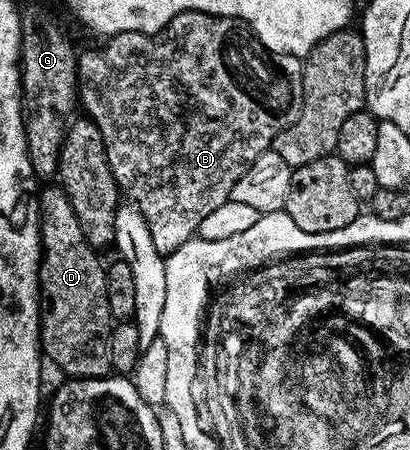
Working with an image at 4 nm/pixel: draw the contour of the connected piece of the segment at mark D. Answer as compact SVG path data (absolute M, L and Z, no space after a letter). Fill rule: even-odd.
M61 186L47 188L38 193L39 202L39 339L41 352L71 378L94 378L106 376L112 371L110 362L111 334L113 317L109 310L109 298L105 290L107 273L104 265L99 265L100 253L85 242L81 234L81 225L77 223L77 214L73 214L73 205Z

